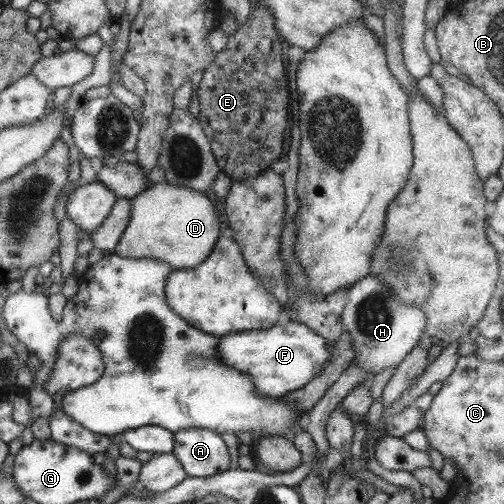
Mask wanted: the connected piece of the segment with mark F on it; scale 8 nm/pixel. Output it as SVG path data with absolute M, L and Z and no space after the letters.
M284 319L262 330L234 332L218 338L219 358L222 363L248 373L260 397L278 399L298 390L318 376L331 358L332 346L306 324Z

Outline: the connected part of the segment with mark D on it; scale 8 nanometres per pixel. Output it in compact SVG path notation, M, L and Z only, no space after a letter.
M168 182L154 183L130 199L130 205L132 205L130 223L124 230L120 243L115 249L115 253L123 258L164 261L173 270L194 268L210 256L214 246L217 246L218 238L223 235L220 232L217 207L212 204L212 200L205 192L188 187L174 186Z

